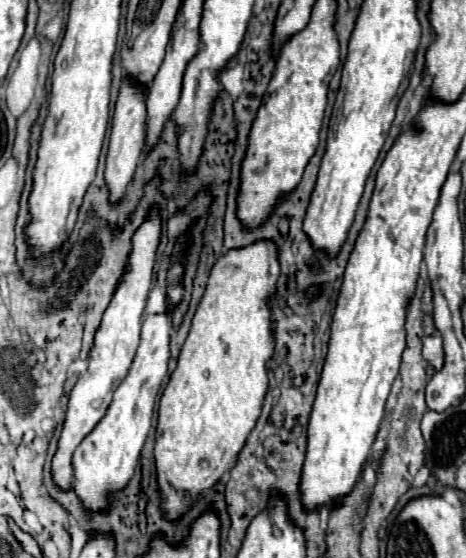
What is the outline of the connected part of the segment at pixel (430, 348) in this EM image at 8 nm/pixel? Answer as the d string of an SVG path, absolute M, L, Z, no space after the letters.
M431 335L425 337L423 341L423 357L439 371L445 363L445 353L443 353L443 339L441 335Z

